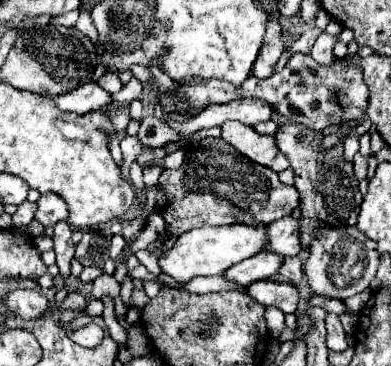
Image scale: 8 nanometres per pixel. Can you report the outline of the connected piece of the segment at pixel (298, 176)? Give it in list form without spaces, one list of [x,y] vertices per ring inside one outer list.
[[[285,123],[279,125],[277,133],[277,147],[289,159],[295,171],[295,189],[301,195],[301,243],[309,247],[311,233],[315,221],[323,221],[327,225],[355,225],[359,215],[359,205],[363,195],[359,193],[357,179],[353,175],[353,165],[343,157],[343,147],[335,145],[329,151],[321,151],[323,133],[311,131],[305,125]]]

